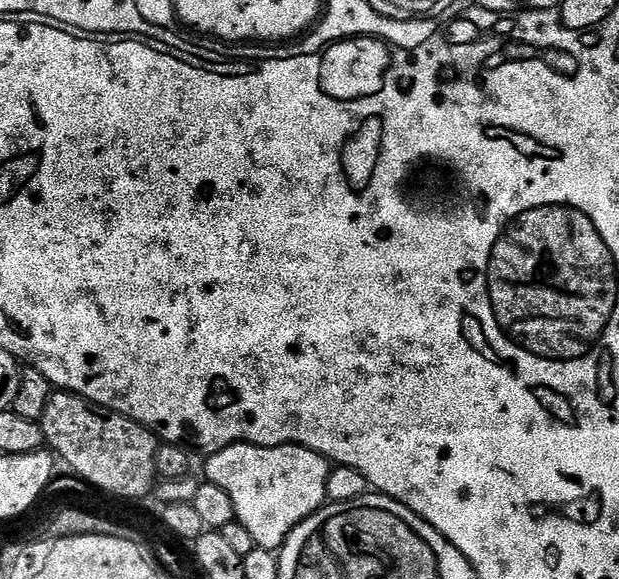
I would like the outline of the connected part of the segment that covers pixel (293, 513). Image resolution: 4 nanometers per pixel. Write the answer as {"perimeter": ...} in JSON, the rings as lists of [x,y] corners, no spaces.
{"perimeter":[[[239,442],[235,446],[226,446],[224,450],[214,451],[208,458],[211,459],[207,462],[206,481],[229,492],[235,521],[245,524],[258,549],[278,551],[293,528],[322,510],[327,502],[327,481],[332,467],[323,455],[304,446],[250,446],[247,442]]]}

